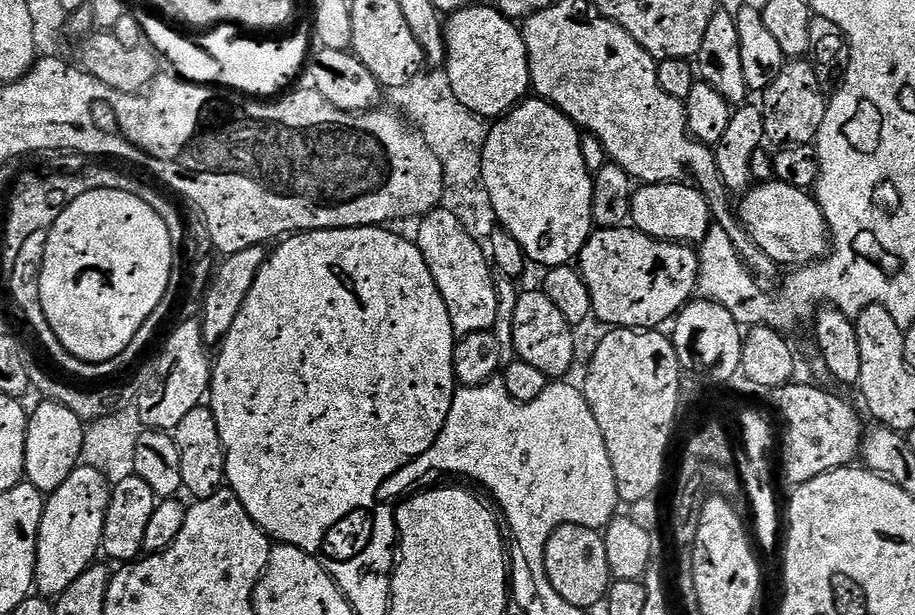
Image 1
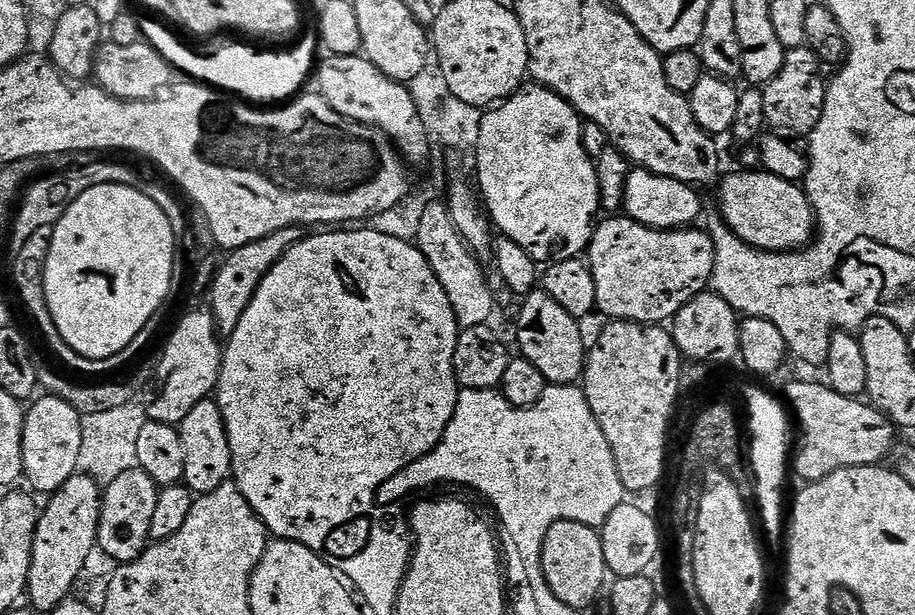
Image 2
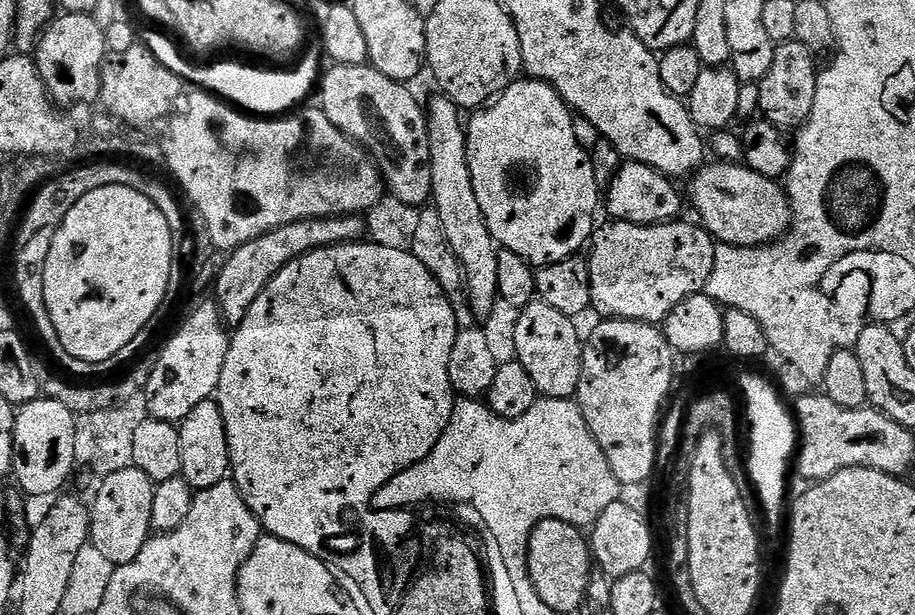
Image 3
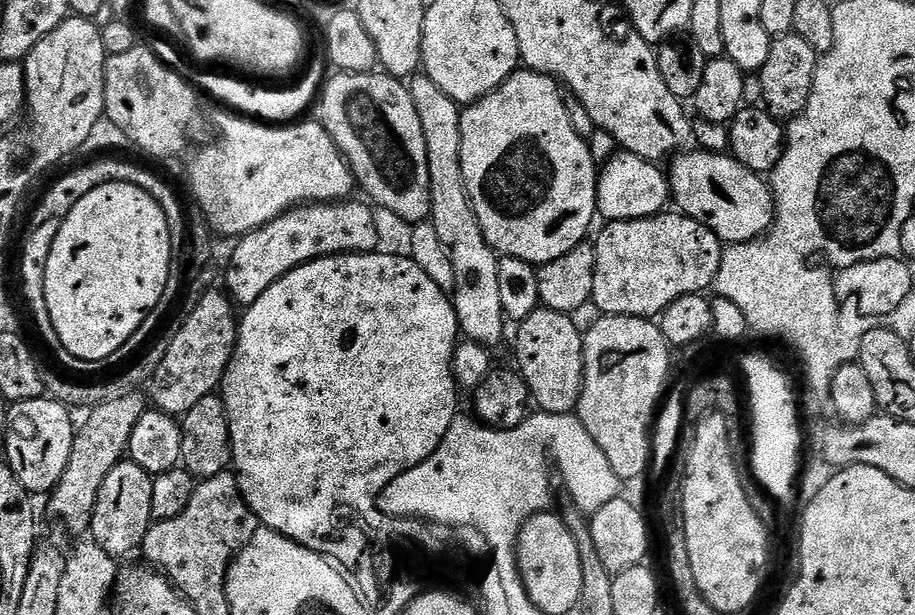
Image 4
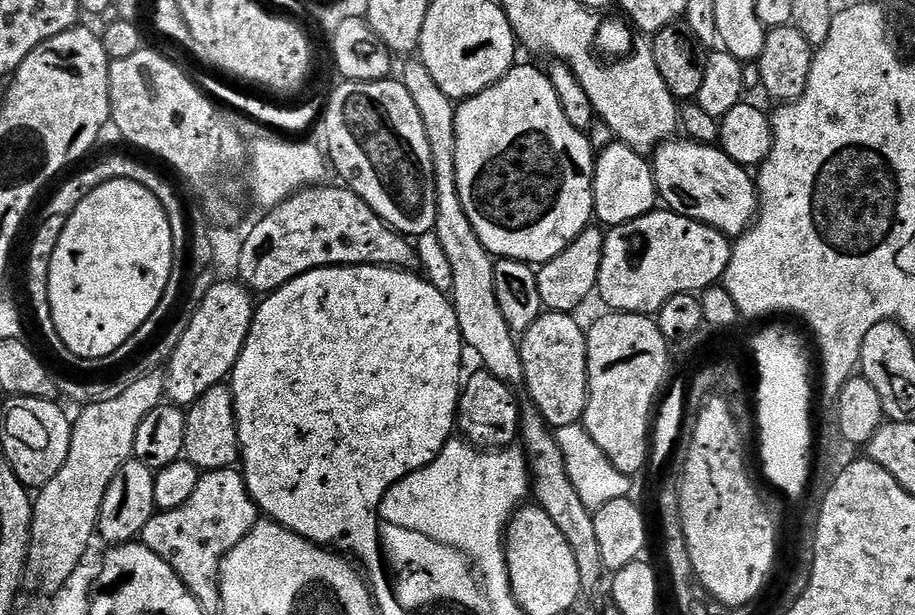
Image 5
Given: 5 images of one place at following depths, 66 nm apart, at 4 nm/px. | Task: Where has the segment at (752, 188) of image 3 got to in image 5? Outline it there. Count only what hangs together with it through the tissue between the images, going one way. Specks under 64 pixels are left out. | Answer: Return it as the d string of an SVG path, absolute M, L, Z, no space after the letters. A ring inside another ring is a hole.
M673 138L665 140L659 148L655 149L650 163L652 173L656 179L656 190L661 201L664 200L671 211L679 216L685 216L691 220L697 220L716 228L729 238L739 238L752 226L752 221L758 215L758 193L753 173L743 168L738 162L734 162L720 151L719 147L711 144L696 143L691 138Z

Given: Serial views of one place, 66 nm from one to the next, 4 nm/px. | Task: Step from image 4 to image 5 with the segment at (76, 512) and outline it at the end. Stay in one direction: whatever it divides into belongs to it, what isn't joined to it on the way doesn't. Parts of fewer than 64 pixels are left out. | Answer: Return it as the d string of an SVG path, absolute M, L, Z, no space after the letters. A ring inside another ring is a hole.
M154 371L137 376L133 384L122 390L122 394L83 405L79 409L80 417L72 420L66 462L62 462L62 470L58 470L58 474L35 493L32 506L27 571L48 594L62 587L74 573L86 548L93 543L98 532L102 498L106 498L114 474L122 470L127 460L133 459L136 431L142 418L158 407L165 396L163 375Z

